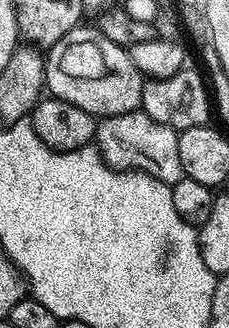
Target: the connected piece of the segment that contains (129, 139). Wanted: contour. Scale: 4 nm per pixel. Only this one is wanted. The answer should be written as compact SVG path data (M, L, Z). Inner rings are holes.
M145 110L99 119L96 124L96 147L101 152L102 159L112 168L143 172L171 186L180 182L184 175L178 133L156 122Z

